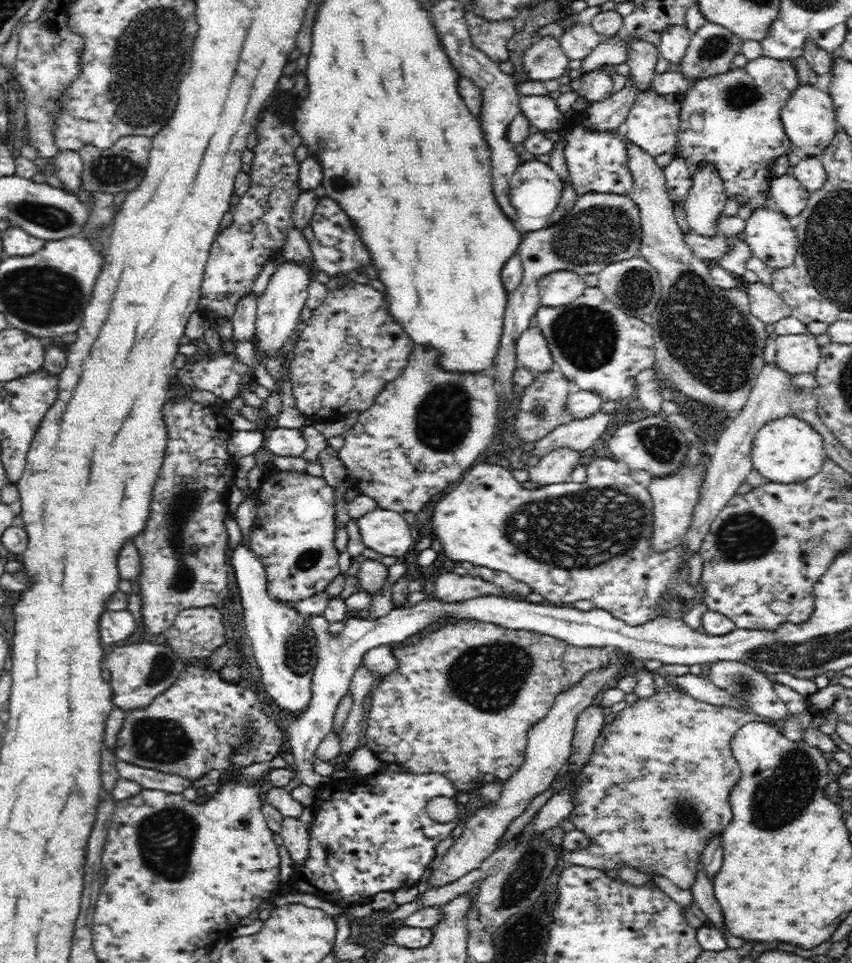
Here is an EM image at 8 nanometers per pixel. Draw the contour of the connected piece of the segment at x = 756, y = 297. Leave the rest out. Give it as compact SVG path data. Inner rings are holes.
M760 281L742 285L751 300L751 313L764 324L776 324L791 316L791 307L772 289Z

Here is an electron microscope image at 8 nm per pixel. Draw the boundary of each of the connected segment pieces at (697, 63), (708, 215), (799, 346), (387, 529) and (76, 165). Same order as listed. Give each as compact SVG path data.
M706 22L690 38L686 54L682 56L682 62L678 71L688 78L704 79L716 74L724 74L734 68L732 60L742 50L743 40L734 35L732 31L723 26Z
M702 161L693 175L685 212L691 230L702 237L715 237L717 217L724 210L727 191L719 170L710 161Z
M806 334L778 335L776 342L776 363L792 376L808 372L815 374L821 354L821 346L816 343L816 335Z
M376 509L357 520L361 543L385 556L405 559L417 541L413 526L396 511Z
M72 150L58 152L53 168L56 170L51 172L62 181L63 190L74 195L79 195L83 161L78 152Z

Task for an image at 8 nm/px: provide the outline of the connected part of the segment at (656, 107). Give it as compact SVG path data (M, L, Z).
M653 88L638 93L625 121L628 126L628 142L654 158L672 152L677 147L680 110L678 101L672 104L666 102Z

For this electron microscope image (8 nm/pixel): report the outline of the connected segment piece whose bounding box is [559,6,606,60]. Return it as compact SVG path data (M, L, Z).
M590 6L577 13L575 25L572 25L567 31L564 31L564 34L559 38L560 46L566 53L568 60L582 60L583 58L586 58L586 56L588 56L588 54L606 38L605 35L598 34L591 27L592 17L598 12L600 12L600 6Z

